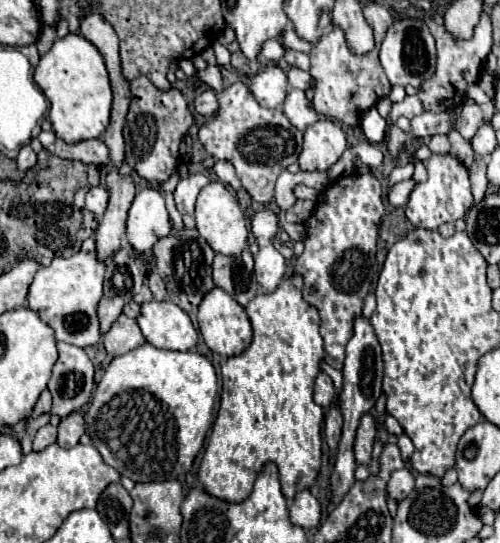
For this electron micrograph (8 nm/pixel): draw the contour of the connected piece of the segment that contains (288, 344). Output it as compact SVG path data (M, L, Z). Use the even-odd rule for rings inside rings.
M291 275L277 291L269 295L257 295L245 307L245 313L253 325L253 341L249 349L239 357L229 357L221 365L222 393L219 413L197 473L205 493L225 501L241 503L249 497L255 471L261 471L265 463L275 463L283 481L283 495L293 499L297 491L311 489L320 471L322 457L323 409L313 401L313 383L319 373L319 361L325 357L323 339L319 335L319 315L315 307L307 305L301 295L303 279Z

